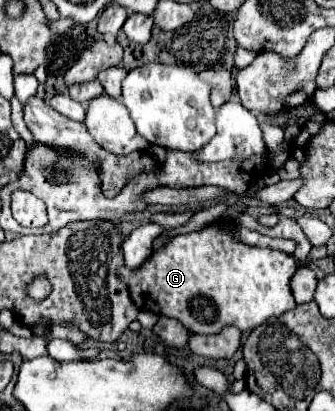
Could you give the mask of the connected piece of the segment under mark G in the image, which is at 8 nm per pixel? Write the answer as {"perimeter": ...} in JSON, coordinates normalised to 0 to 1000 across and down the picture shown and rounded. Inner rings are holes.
{"perimeter":[[[651,533],[591,562],[525,572],[418,650],[352,650],[352,679],[382,698],[412,752],[519,771],[591,815],[639,815],[681,791],[752,805],[782,781],[878,752],[884,732],[866,703],[866,679],[884,664],[878,625],[704,586],[687,562],[693,538]]]}

